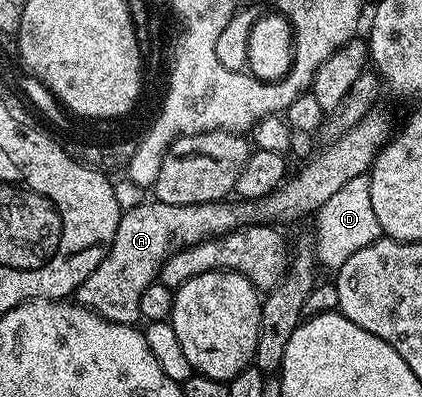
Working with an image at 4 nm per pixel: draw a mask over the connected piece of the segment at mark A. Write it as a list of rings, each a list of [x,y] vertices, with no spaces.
[[[374,108],[350,131],[334,139],[322,152],[312,157],[303,170],[283,182],[273,190],[267,198],[249,200],[240,210],[232,206],[232,201],[204,202],[194,206],[179,204],[163,204],[156,200],[141,202],[122,213],[119,228],[115,228],[115,240],[107,252],[107,256],[79,284],[75,292],[75,301],[79,306],[95,311],[109,322],[134,325],[141,318],[139,312],[139,296],[143,296],[143,288],[158,281],[161,266],[182,246],[197,246],[206,238],[218,238],[221,234],[230,234],[245,224],[282,224],[293,222],[304,214],[316,215],[339,188],[343,188],[349,180],[360,174],[368,174],[373,166],[377,153],[385,147],[394,133],[395,126],[389,123],[385,114]]]

